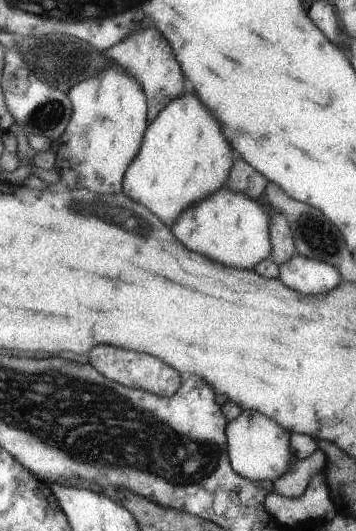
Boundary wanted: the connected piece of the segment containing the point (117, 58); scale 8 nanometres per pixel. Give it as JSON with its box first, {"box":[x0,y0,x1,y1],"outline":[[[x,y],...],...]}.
{"box":[102,27,183,123],"outline":[[[149,27],[149,29],[131,30],[131,33],[127,33],[127,37],[123,37],[119,43],[103,50],[102,53],[103,57],[109,57],[123,68],[123,71],[127,71],[129,77],[133,77],[141,85],[143,95],[147,97],[147,123],[155,120],[155,117],[169,101],[183,93],[183,83],[181,83],[183,73],[179,69],[179,63],[175,61],[169,43],[157,29]]]}

